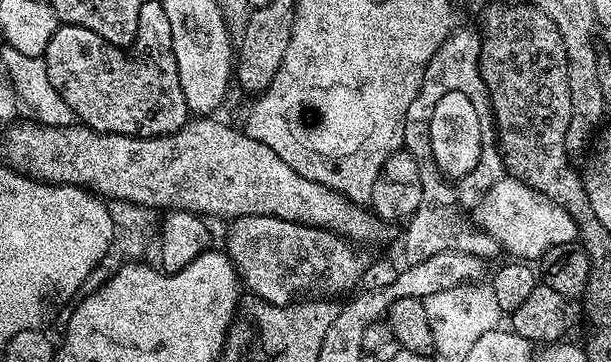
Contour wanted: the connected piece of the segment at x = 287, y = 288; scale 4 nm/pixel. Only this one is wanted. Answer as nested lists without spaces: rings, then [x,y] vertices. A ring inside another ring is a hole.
[[[249,214],[233,219],[226,230],[224,252],[232,260],[238,277],[251,295],[262,298],[268,304],[288,306],[291,302],[305,299],[307,296],[349,295],[362,281],[368,258],[361,254],[355,243],[342,238],[332,230],[321,230],[318,226],[305,226],[303,222],[293,222],[278,218],[274,214]]]

